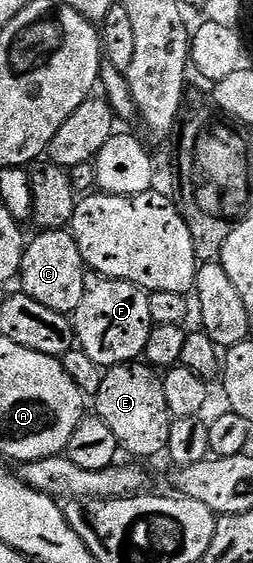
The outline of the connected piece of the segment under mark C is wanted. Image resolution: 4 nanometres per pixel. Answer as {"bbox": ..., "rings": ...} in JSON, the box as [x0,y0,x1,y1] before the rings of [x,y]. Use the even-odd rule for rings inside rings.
{"bbox":[22,230,88,316],"rings":[[[70,230],[43,231],[35,240],[26,244],[23,253],[22,294],[33,297],[33,301],[41,301],[41,305],[49,305],[49,309],[57,309],[63,315],[70,316],[81,305],[81,297],[85,293],[88,272],[81,257],[81,249],[72,237]]]}

